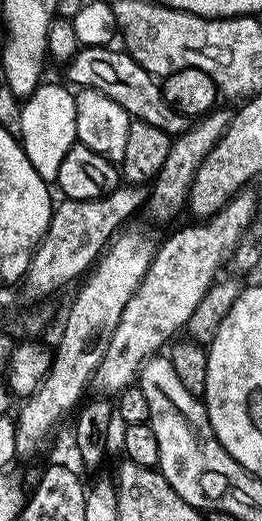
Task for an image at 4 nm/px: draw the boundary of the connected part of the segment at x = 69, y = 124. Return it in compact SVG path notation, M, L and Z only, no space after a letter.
M44 82L22 100L21 133L17 136L25 157L29 157L29 165L33 165L39 176L48 181L58 180L61 161L65 161L65 153L69 153L71 146L77 142L75 91L60 83Z

